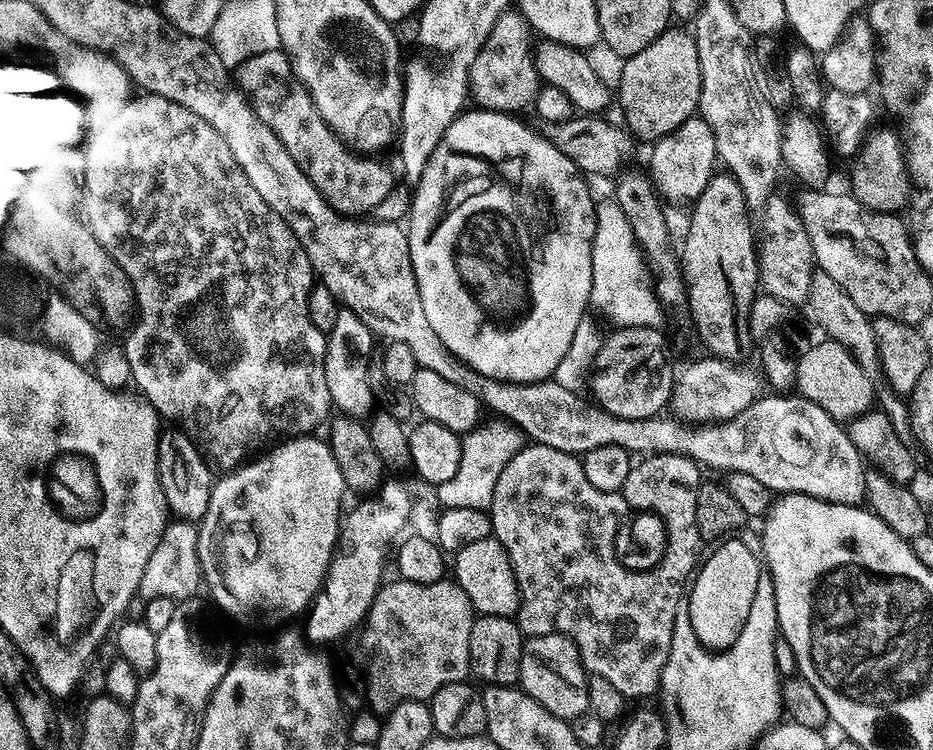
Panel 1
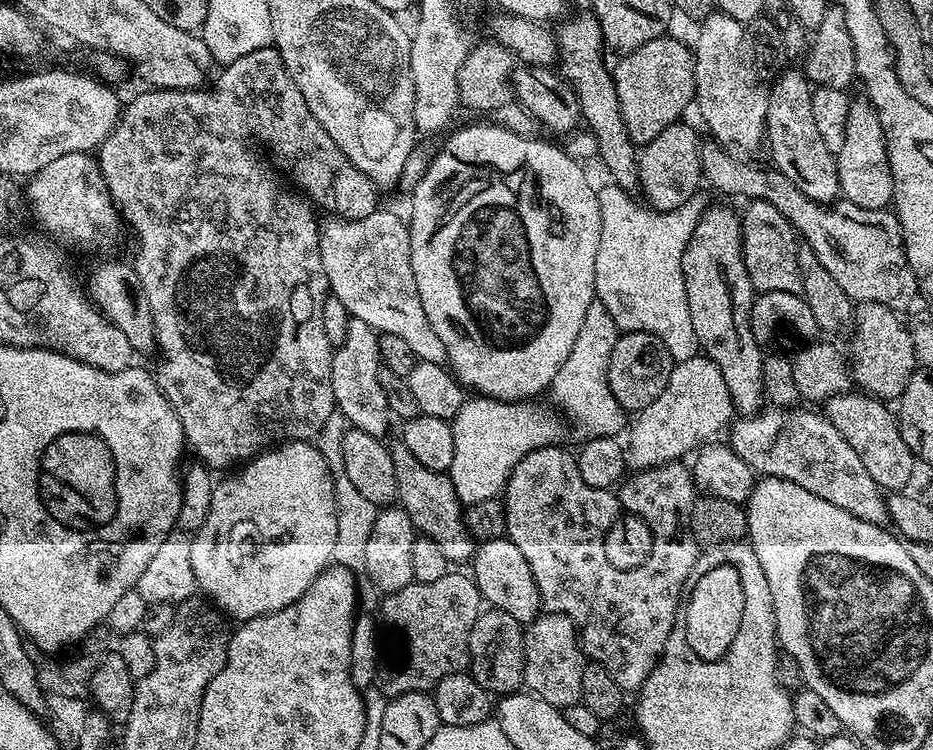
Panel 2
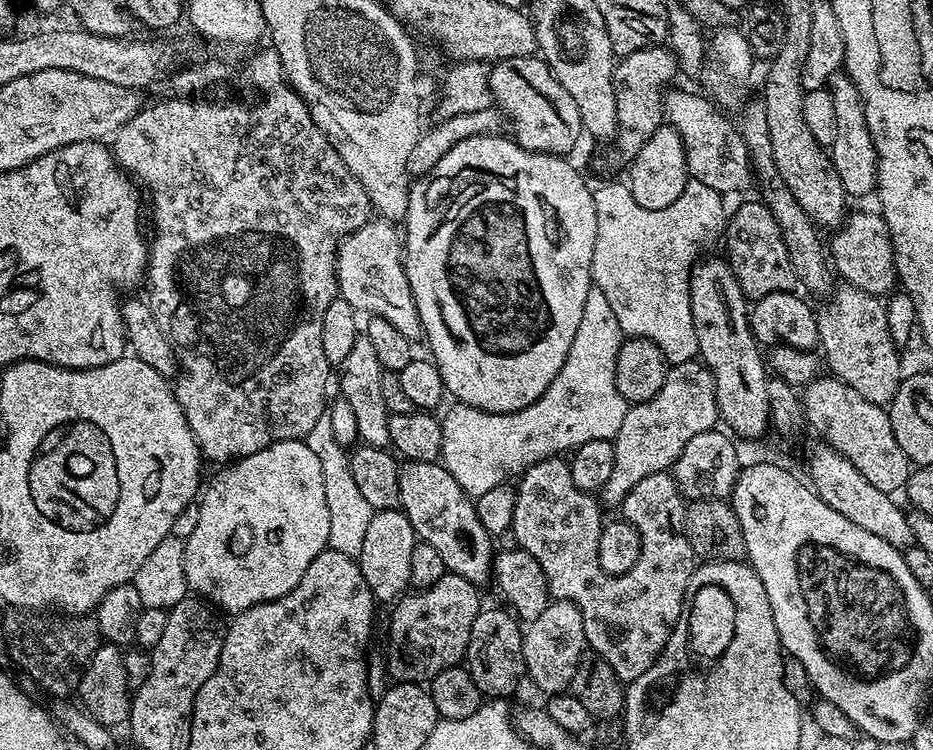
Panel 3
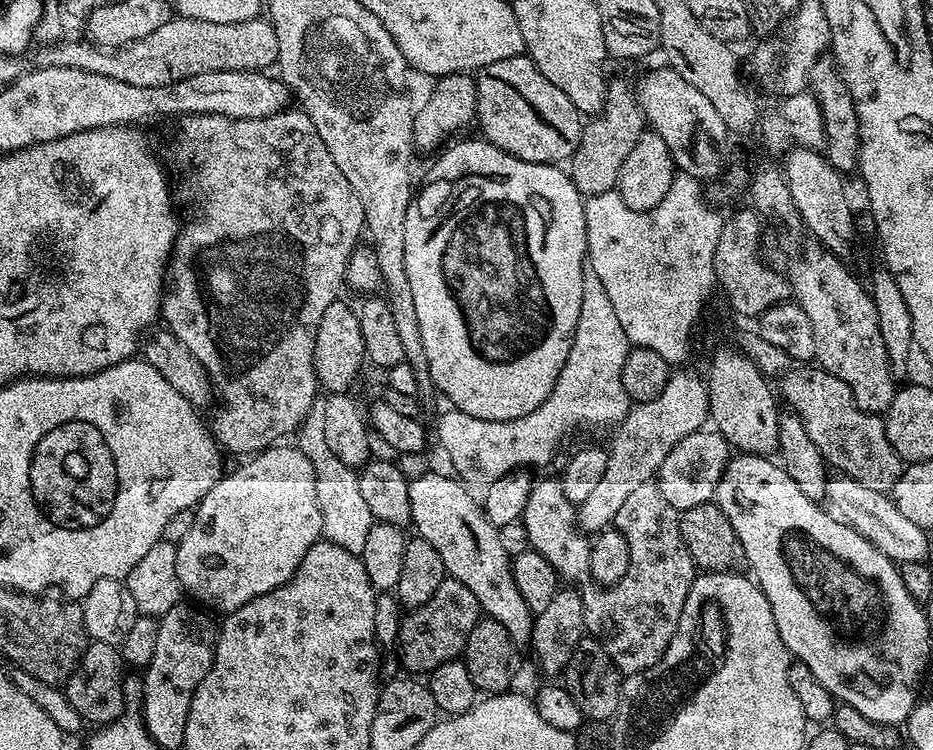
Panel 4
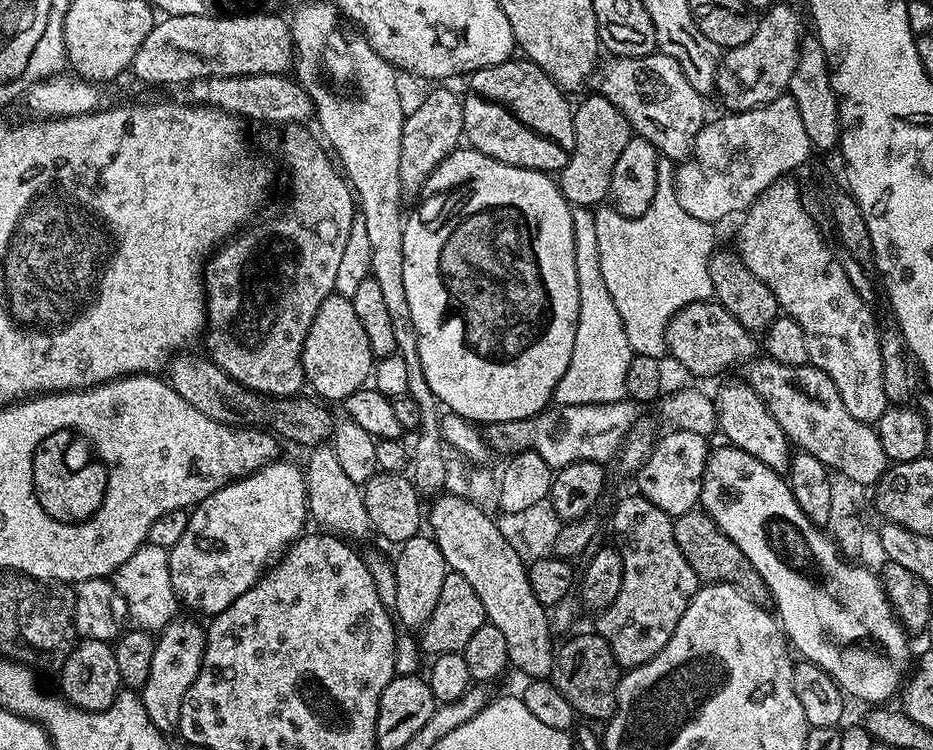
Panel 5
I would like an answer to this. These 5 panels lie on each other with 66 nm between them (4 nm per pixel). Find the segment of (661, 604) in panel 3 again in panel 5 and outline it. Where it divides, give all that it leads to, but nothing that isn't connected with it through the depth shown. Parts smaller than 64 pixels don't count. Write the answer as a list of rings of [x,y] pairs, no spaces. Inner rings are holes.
[[[624,496],[616,508],[615,543],[622,554],[622,590],[609,608],[595,617],[595,631],[608,643],[621,669],[637,668],[650,662],[670,642],[686,606],[702,581],[696,577],[686,554],[674,542],[673,517],[668,516],[645,496]]]

